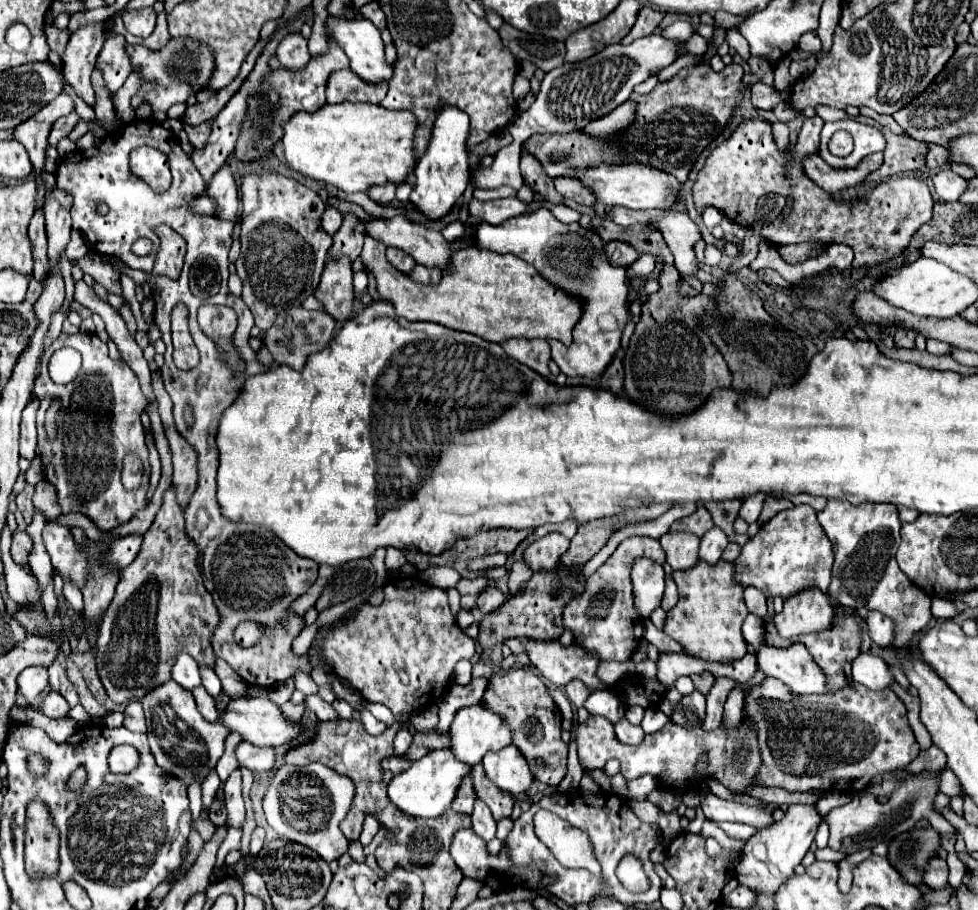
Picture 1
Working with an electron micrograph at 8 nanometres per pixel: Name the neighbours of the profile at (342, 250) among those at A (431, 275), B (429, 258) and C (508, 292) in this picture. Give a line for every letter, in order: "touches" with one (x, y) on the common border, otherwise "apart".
A: apart
B: touches (364, 228)
C: touches (363, 245)

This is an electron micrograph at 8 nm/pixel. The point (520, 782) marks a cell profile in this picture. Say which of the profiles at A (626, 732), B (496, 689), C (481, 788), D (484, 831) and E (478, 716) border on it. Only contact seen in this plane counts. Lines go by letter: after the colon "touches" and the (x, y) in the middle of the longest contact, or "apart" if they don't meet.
A: apart
B: touches (525, 760)
C: touches (493, 783)
D: apart
E: touches (494, 751)

